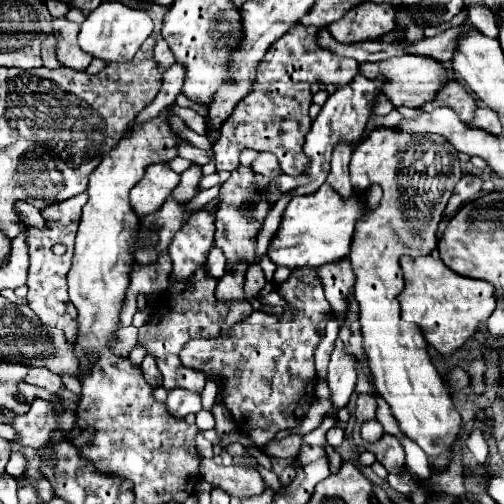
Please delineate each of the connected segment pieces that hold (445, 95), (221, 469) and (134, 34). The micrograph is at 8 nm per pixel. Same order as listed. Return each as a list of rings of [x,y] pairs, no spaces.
[[[452,80],[448,82],[438,94],[436,94],[436,100],[428,102],[422,106],[422,110],[426,112],[432,112],[440,106],[450,106],[458,112],[460,120],[464,122],[472,122],[472,116],[474,116],[474,110],[478,108],[478,102],[466,92],[466,88],[458,82],[458,80]]]
[[[214,460],[200,462],[200,474],[212,486],[220,486],[230,496],[246,500],[264,492],[264,480],[256,470],[242,470],[240,466],[218,466]]]
[[[102,2],[96,10],[88,14],[88,18],[82,22],[78,44],[84,48],[84,52],[92,54],[94,58],[100,58],[104,62],[128,62],[134,58],[142,42],[152,34],[152,20],[146,14],[146,10],[128,8],[122,2]]]

